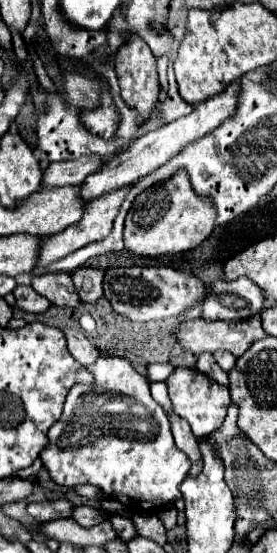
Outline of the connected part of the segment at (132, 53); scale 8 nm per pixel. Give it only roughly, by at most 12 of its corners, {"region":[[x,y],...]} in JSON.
{"region":[[140,37],[116,53],[122,99],[148,119],[160,97],[156,57]]}

